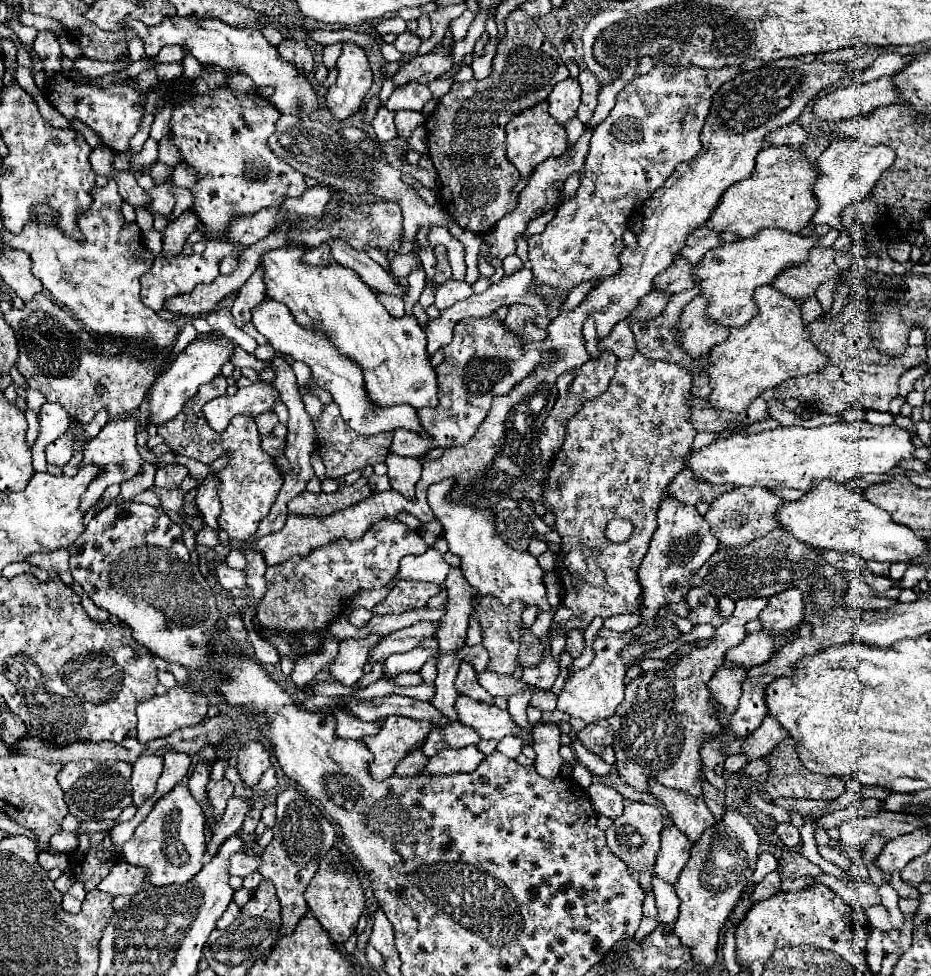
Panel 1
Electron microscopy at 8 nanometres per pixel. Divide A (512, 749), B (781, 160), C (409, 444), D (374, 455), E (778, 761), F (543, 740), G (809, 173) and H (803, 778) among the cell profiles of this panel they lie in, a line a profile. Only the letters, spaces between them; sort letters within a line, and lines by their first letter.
A
B G
C
D
E H
F

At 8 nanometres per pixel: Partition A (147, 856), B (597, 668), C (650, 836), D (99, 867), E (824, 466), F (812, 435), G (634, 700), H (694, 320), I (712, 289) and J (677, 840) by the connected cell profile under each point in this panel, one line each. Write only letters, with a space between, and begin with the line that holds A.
A
B
C
D
E F
G
H
I
J

